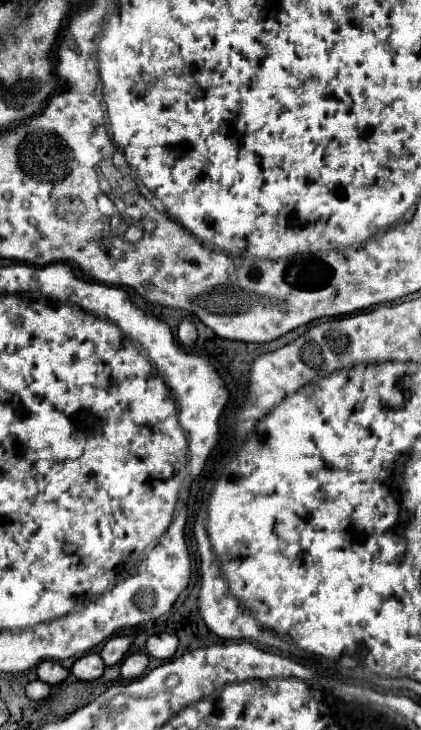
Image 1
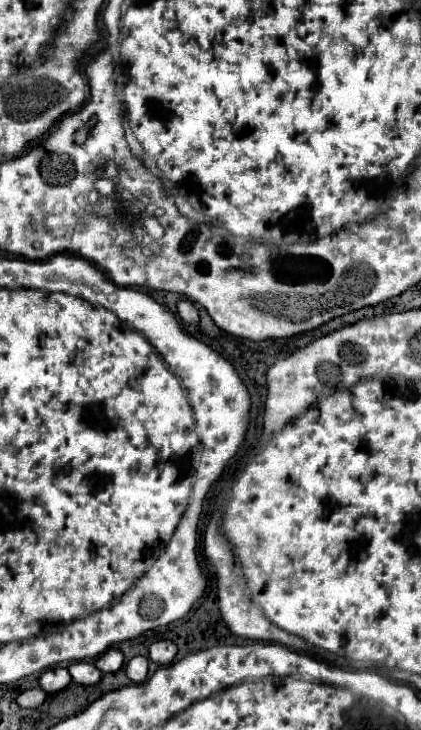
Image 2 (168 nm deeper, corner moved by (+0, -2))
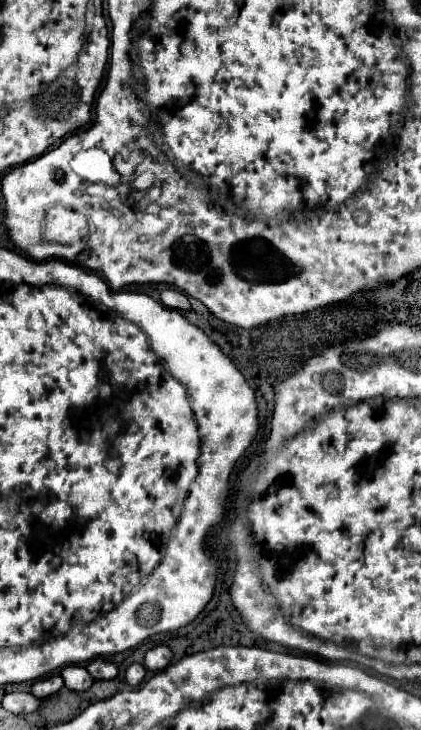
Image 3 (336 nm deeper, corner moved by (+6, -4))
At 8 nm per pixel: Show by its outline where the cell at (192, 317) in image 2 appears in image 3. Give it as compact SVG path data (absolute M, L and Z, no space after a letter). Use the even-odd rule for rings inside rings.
M164 290L160 298L162 298L162 302L164 302L168 308L176 308L176 310L180 310L180 312L190 310L188 298L186 298L182 292L178 292L178 290Z

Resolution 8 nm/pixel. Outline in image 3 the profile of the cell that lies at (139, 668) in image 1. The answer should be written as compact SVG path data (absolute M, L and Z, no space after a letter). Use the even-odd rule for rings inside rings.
M132 664L126 670L126 682L130 686L140 686L144 682L144 676L146 676L146 670L144 670L142 664Z

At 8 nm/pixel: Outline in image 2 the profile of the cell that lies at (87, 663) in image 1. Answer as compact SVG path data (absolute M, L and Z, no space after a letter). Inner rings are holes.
M74 662L68 666L68 672L72 680L82 686L94 686L102 678L102 672L92 662Z

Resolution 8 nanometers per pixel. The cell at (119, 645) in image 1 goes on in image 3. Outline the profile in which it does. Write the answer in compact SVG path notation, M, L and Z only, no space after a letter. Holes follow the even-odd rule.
M96 658L96 660L88 662L86 670L94 676L94 680L112 680L118 674L118 666L104 658Z

